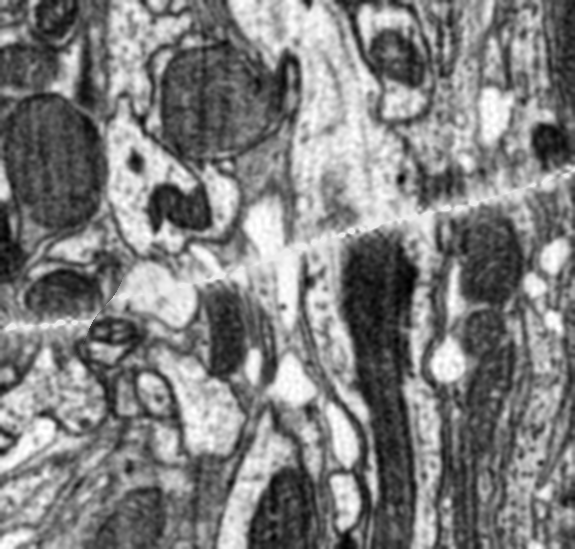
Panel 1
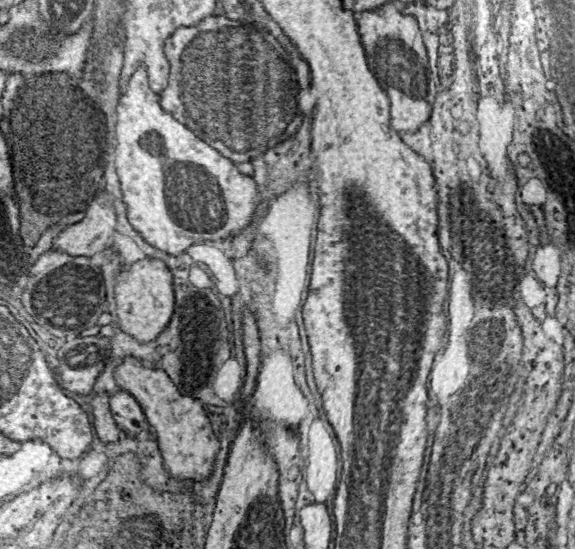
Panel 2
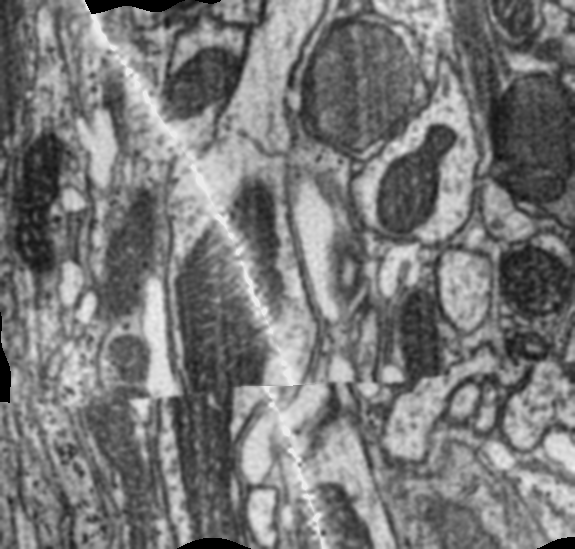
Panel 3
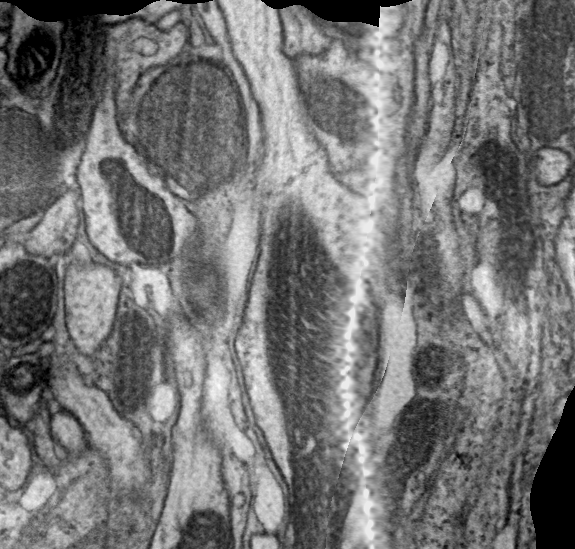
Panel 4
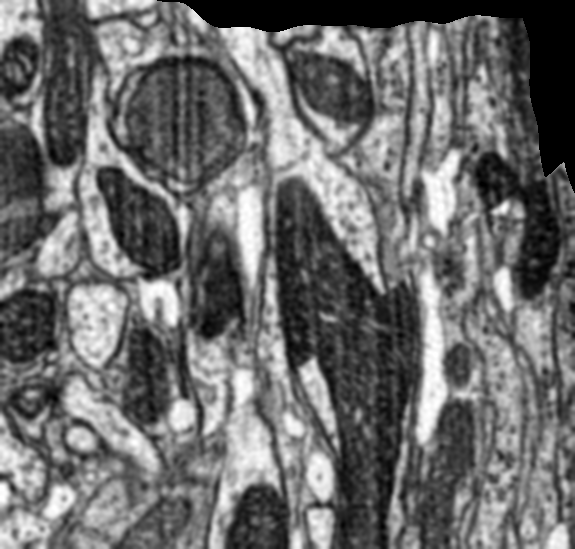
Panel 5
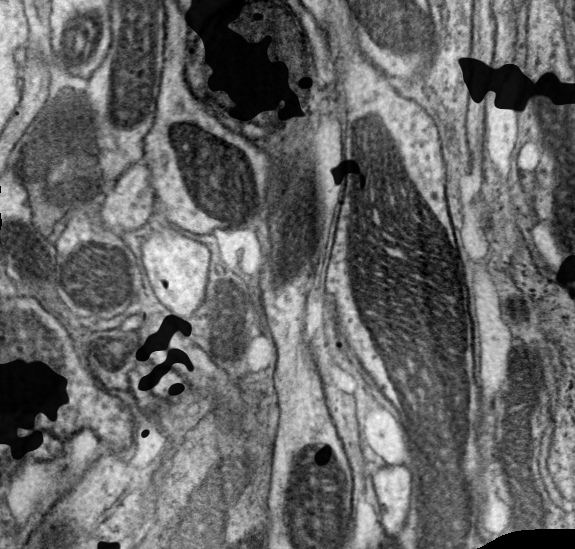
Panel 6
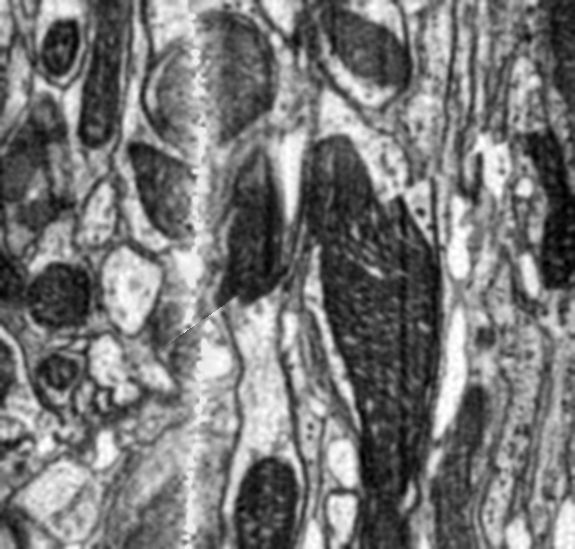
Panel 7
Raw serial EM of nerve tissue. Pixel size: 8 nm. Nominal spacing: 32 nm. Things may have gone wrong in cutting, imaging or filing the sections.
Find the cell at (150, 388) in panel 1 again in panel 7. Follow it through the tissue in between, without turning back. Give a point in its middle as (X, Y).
(126, 394)

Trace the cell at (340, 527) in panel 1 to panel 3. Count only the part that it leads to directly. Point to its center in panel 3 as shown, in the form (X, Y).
(260, 503)

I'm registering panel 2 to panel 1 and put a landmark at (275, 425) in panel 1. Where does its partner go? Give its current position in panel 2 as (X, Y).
(252, 451)

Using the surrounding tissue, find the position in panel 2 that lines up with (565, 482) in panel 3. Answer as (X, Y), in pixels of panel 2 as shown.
(30, 488)

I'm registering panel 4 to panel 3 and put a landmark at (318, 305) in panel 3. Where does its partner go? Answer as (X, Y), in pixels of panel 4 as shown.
(233, 326)

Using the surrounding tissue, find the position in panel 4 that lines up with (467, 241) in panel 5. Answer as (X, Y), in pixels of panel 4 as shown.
(439, 236)

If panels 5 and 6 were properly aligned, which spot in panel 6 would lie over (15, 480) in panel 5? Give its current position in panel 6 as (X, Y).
(101, 433)

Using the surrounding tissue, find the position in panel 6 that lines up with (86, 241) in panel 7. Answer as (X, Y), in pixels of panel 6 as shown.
(120, 220)

